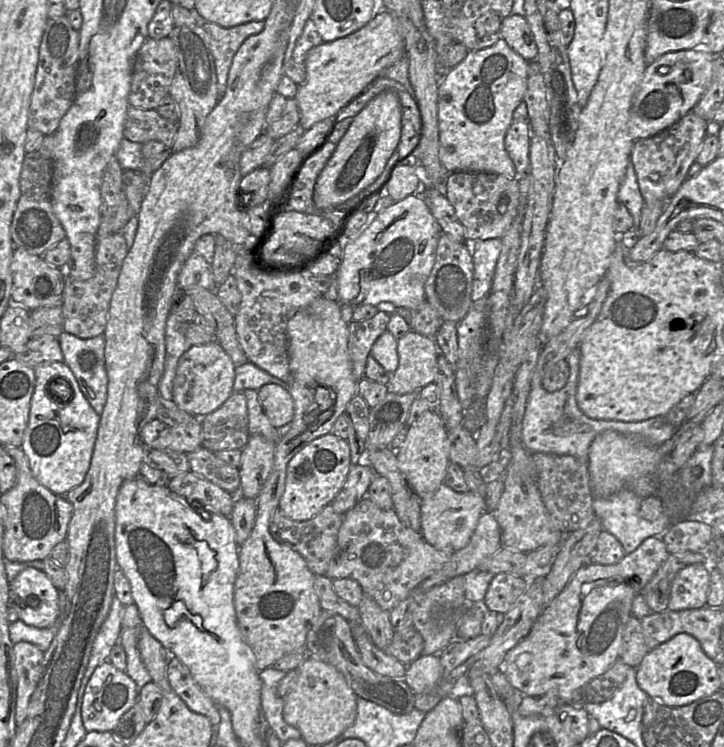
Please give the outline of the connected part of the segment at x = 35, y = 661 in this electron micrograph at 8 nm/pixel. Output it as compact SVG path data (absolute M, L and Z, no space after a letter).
M25 641L15 643L13 652L17 675L15 718L18 726L26 717L30 699L41 679L44 652Z

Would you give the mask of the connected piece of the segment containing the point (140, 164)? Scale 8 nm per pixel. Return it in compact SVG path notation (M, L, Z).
M123 138L116 156L123 171L137 170L151 177L160 169L172 153L172 149L165 149L161 154L158 154L158 156L145 158L142 154L142 144Z

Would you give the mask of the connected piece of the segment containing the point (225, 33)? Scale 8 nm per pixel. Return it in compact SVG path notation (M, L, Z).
M265 20L251 21L232 28L205 22L203 28L208 35L215 62L219 100L226 91L229 69L235 54L248 37L259 34L264 26Z

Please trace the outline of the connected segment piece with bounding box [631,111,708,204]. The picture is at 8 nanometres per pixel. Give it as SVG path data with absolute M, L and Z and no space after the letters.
M691 111L659 134L634 142L631 152L631 162L633 163L640 192L645 204L668 202L669 199L676 194L681 185L687 179L689 169L696 162L701 151L703 141L707 136L707 124L708 122L706 120Z

